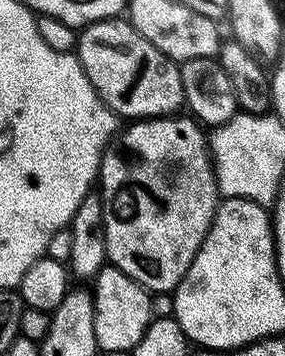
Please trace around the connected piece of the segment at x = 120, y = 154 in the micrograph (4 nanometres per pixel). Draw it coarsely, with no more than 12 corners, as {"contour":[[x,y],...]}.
{"contour":[[193,118],[101,152],[106,259],[173,292],[220,202]]}

